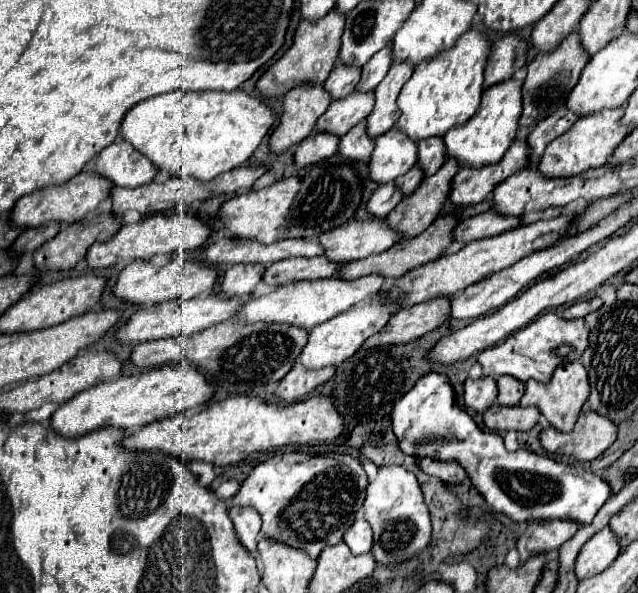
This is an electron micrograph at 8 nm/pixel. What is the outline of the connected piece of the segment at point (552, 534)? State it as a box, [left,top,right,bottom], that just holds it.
[518,520,578,564]

